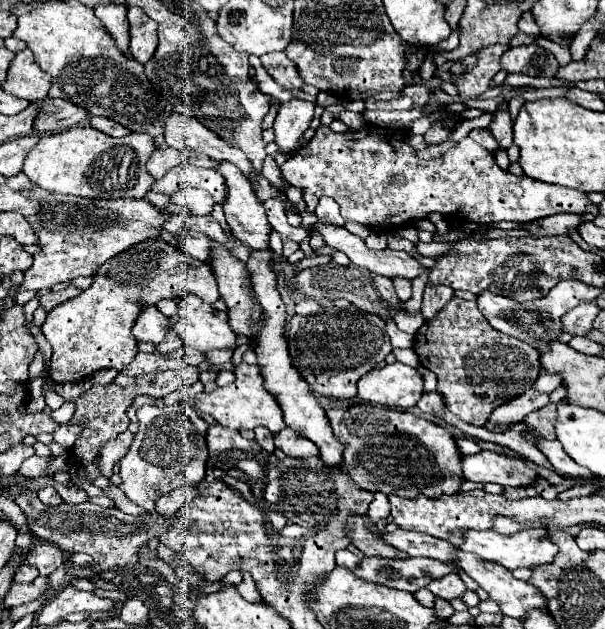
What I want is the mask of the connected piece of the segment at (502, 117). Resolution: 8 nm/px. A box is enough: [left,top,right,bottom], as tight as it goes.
[488,99,512,151]

